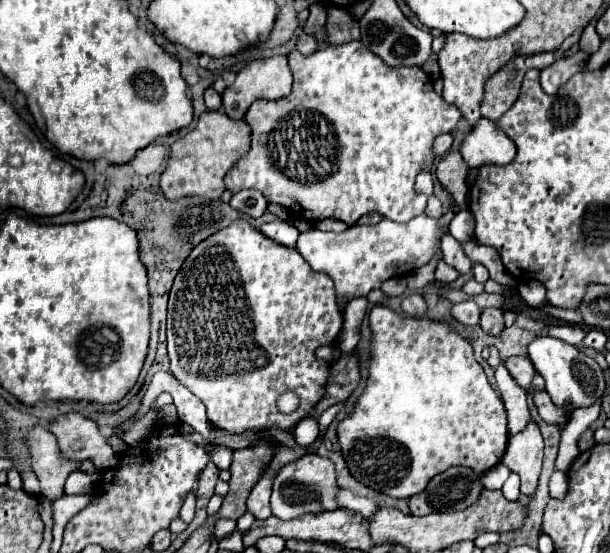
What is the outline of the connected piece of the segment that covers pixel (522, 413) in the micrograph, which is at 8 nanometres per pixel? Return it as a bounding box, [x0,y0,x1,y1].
[495,364,531,434]

